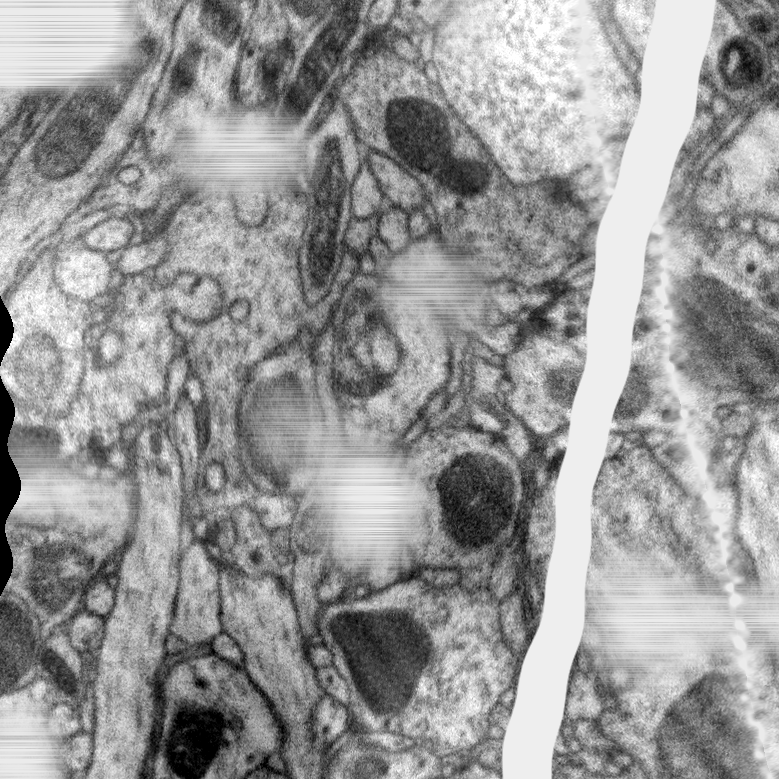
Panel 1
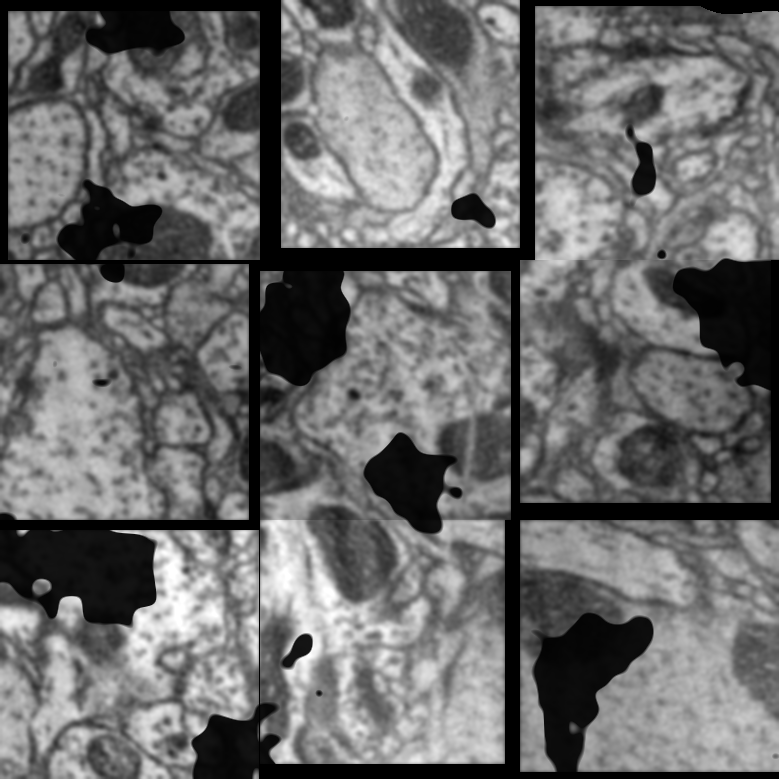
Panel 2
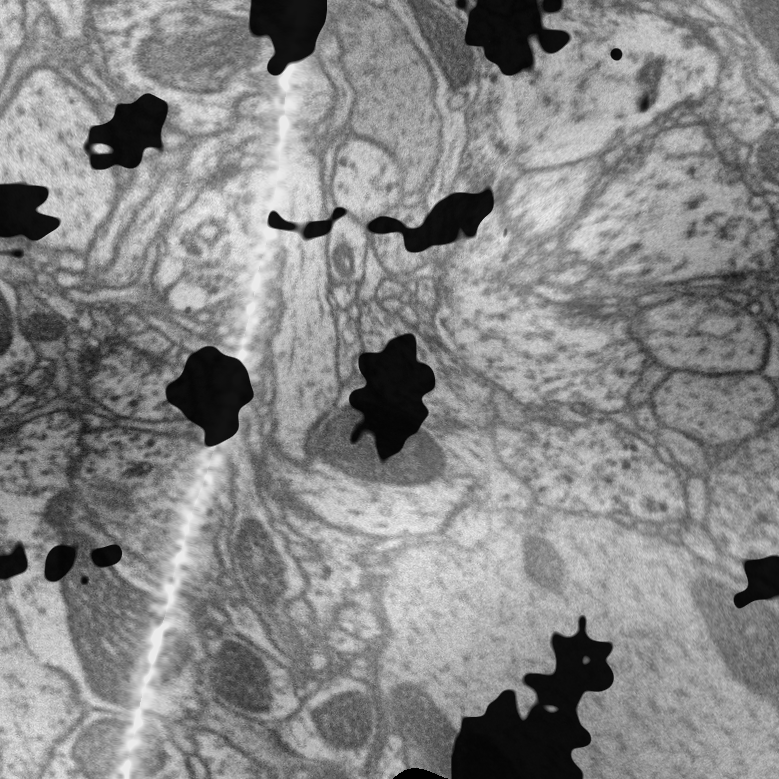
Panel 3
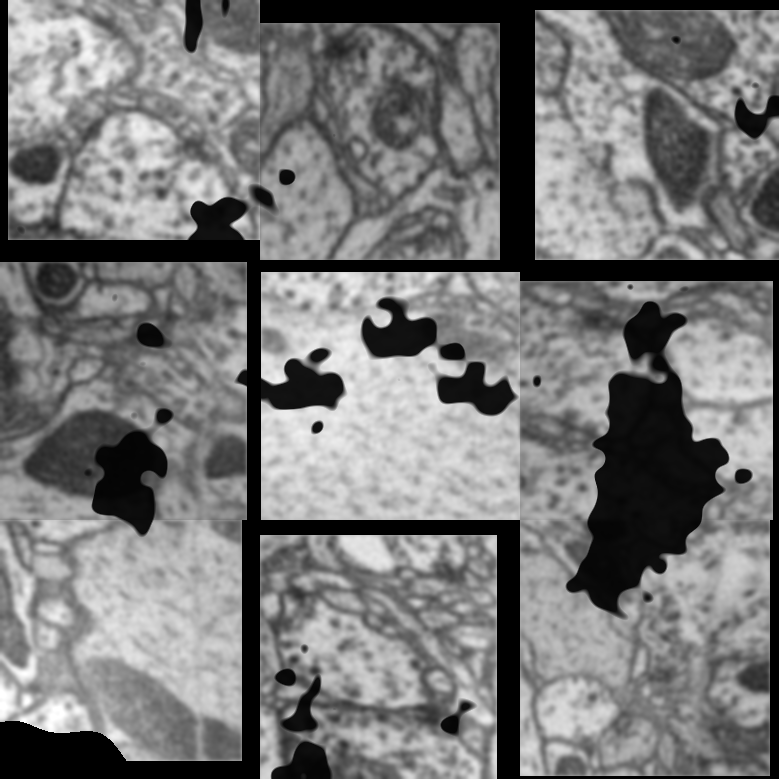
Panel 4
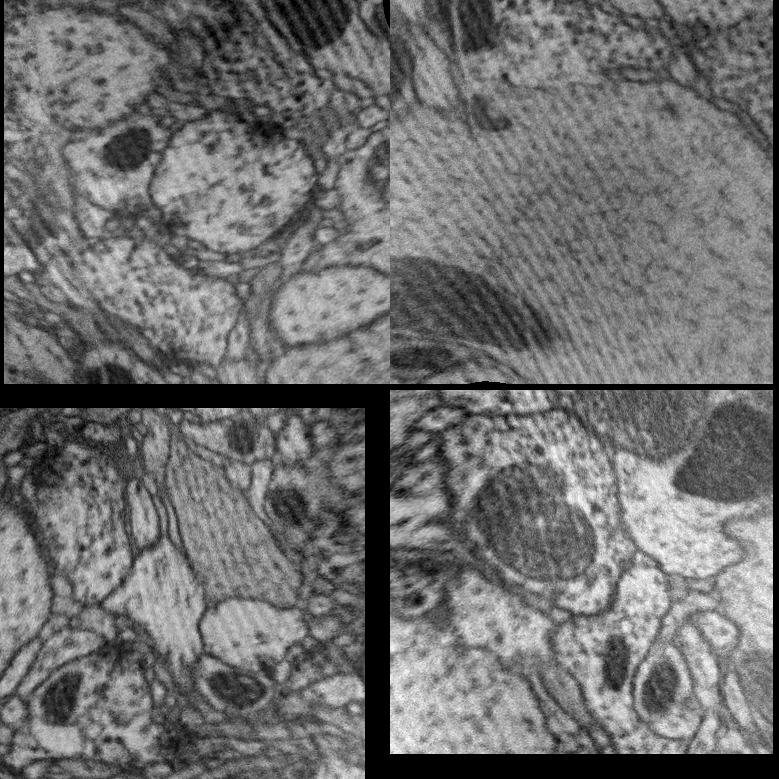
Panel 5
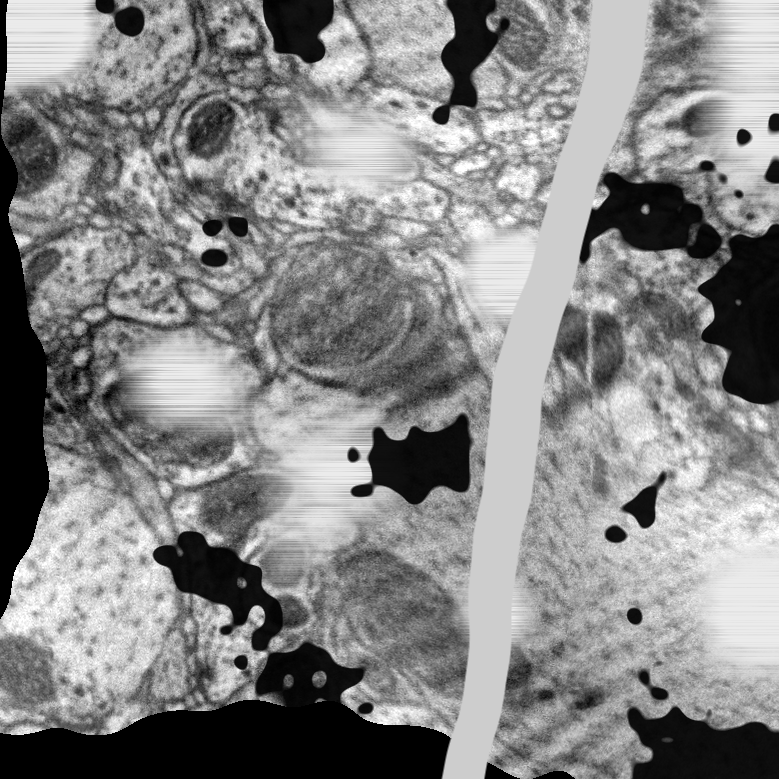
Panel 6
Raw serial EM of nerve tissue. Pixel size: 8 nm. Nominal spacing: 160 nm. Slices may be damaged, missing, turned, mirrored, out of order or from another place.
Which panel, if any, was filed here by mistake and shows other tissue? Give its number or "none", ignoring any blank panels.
1

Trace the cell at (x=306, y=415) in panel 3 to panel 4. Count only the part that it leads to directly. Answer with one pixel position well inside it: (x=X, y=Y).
(x=39, y=361)

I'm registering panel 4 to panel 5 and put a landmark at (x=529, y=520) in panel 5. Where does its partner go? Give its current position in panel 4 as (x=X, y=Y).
(x=656, y=26)

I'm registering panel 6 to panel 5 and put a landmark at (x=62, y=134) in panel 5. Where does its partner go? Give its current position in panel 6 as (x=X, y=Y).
(x=643, y=99)

